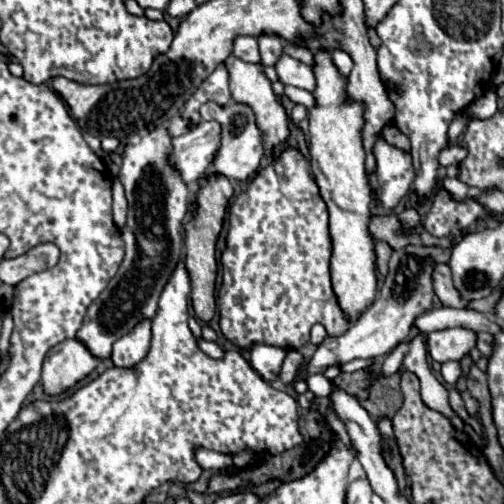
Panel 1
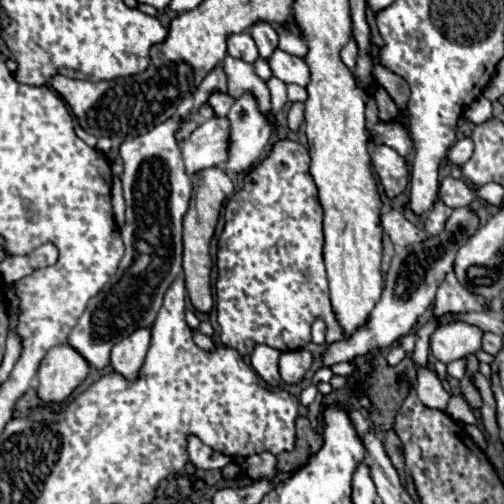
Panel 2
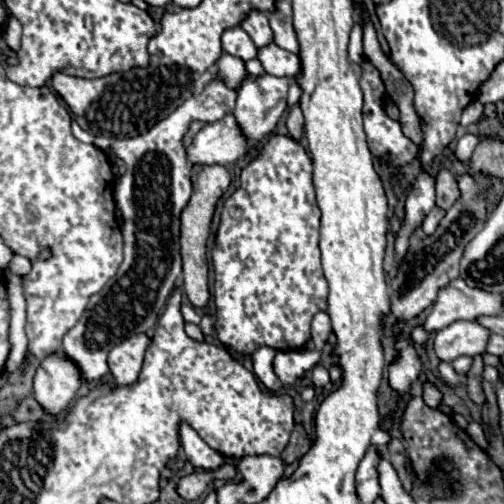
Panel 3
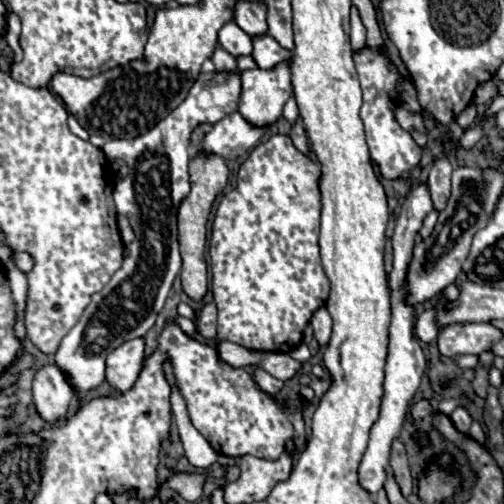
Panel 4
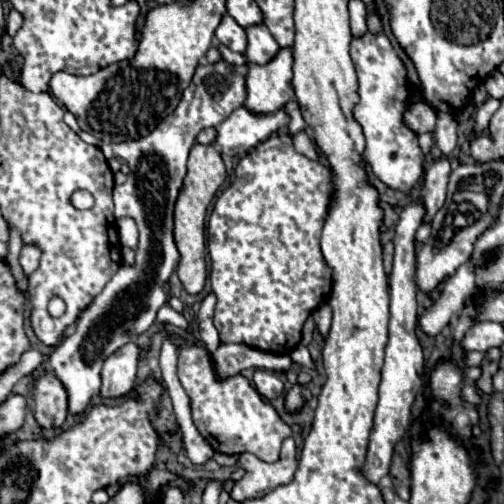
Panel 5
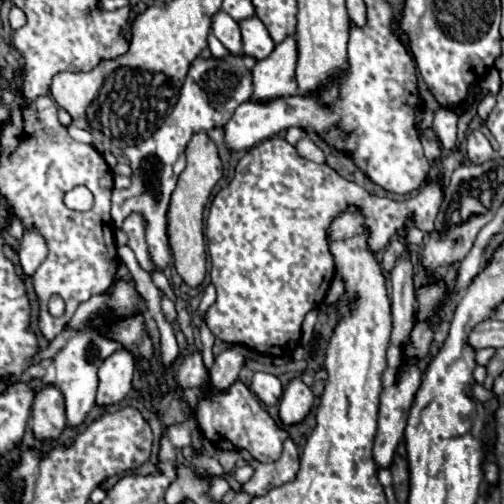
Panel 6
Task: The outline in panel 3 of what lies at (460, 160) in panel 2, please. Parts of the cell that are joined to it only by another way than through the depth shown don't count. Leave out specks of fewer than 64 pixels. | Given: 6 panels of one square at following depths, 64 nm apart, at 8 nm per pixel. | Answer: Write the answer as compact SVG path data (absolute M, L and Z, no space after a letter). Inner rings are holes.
M474 134L462 136L462 138L458 140L458 146L456 146L456 156L458 156L460 160L470 160L476 144L478 144L478 136L474 136Z

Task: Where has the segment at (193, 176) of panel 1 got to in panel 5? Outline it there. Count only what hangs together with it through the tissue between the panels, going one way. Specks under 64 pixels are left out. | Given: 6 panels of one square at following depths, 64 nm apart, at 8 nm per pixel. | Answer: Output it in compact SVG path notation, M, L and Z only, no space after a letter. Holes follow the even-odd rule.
M246 106L236 108L220 126L216 144L228 156L242 156L252 150L258 142L264 142L272 132L290 124L286 108L270 114L256 114Z

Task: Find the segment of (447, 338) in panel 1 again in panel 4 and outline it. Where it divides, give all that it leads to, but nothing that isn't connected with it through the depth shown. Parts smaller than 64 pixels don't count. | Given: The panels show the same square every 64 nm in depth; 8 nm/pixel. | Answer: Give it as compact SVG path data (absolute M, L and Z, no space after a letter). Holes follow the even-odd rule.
M448 324L440 330L438 348L444 356L482 354L502 338L502 332L492 324Z

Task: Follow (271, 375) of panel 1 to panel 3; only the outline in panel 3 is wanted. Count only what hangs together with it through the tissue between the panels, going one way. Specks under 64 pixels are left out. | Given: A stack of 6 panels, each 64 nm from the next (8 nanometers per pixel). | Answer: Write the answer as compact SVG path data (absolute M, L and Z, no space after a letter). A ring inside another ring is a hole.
M258 348L252 354L252 362L254 362L254 374L256 378L270 390L270 392L278 392L282 388L282 382L278 380L278 376L272 372L272 356L276 352L272 348Z

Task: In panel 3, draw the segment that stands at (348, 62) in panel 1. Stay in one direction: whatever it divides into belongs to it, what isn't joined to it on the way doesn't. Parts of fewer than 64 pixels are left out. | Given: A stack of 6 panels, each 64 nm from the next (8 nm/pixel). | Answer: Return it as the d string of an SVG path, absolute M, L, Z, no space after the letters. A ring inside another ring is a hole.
M356 22L354 28L352 28L352 34L350 34L350 46L348 46L348 58L350 58L354 64L360 64L360 60L364 58L364 52L362 52L362 28L360 28L360 22Z

